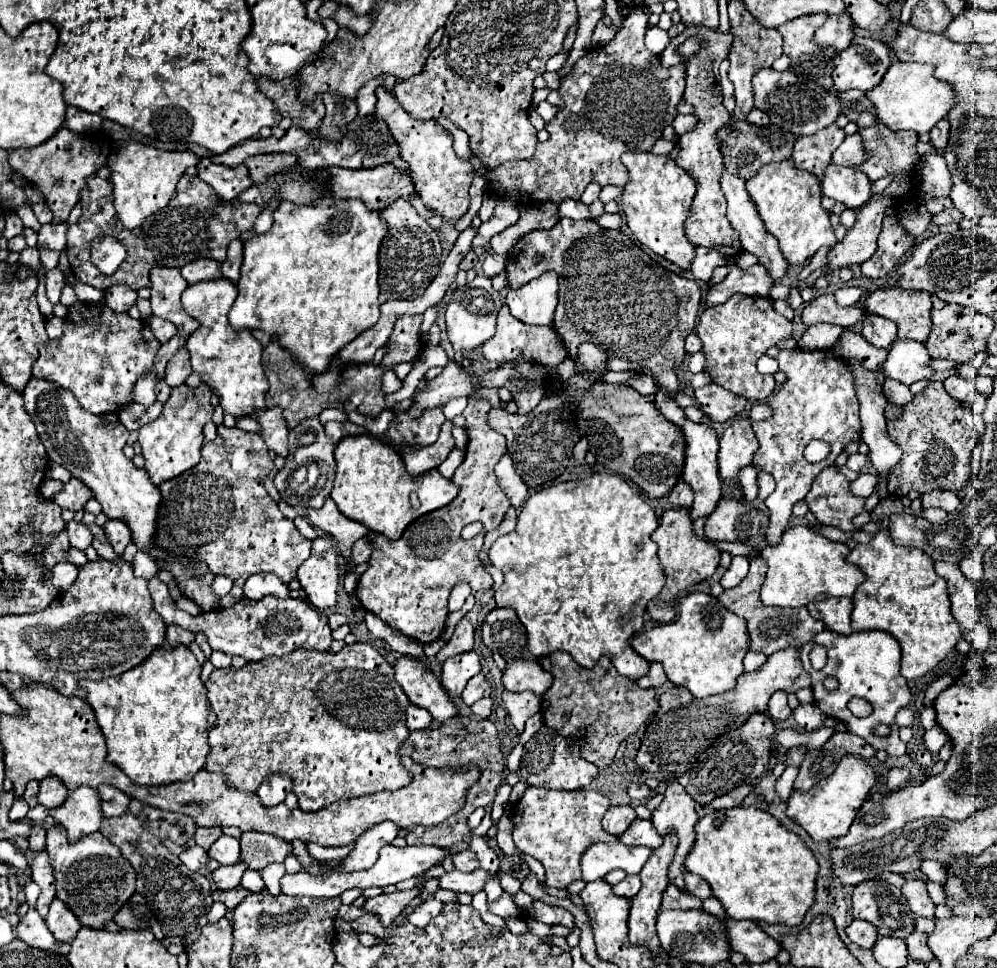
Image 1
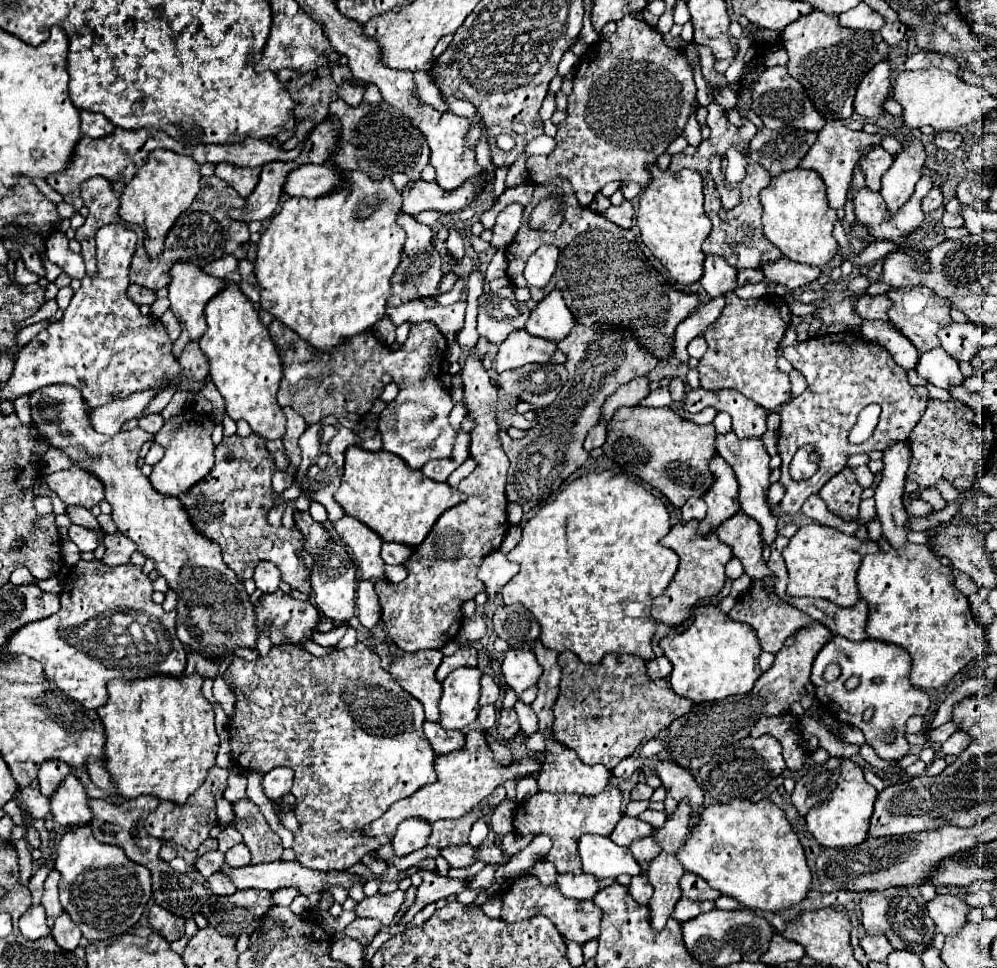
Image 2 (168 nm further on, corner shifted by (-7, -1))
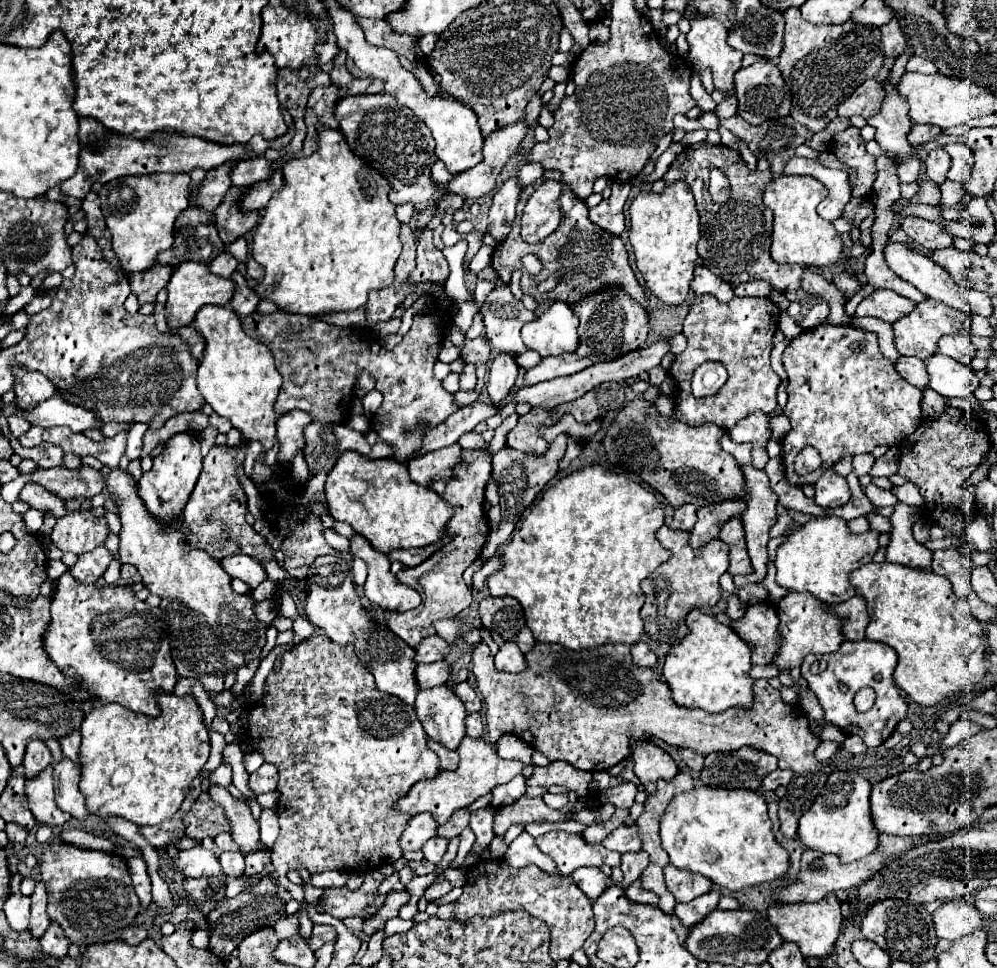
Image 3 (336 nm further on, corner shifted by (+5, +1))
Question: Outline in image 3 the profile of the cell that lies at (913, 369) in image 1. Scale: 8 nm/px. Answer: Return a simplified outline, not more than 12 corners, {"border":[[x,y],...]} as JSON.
{"border":[[942,353],[924,359],[930,389],[968,397],[978,387],[972,367]]}

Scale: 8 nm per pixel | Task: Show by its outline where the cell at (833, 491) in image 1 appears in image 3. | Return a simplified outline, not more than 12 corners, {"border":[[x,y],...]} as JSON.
{"border":[[830,467],[814,485],[820,507],[842,507],[850,499],[844,477]]}

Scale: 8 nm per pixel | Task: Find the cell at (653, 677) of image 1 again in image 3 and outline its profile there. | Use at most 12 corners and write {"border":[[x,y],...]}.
{"border":[[644,641],[632,645],[638,667],[656,667],[656,655]]}

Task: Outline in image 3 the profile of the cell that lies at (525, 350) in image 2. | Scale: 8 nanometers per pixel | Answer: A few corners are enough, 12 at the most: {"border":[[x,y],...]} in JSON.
{"border":[[498,353],[488,371],[486,391],[500,403],[520,371],[516,355]]}

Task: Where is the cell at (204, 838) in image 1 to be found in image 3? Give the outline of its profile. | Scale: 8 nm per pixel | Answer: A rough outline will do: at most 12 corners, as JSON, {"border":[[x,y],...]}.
{"border":[[230,833],[214,837],[220,851],[238,851]]}

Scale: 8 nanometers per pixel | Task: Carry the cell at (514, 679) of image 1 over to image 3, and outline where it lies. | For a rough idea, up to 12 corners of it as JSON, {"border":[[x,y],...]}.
{"border":[[516,643],[500,645],[498,671],[520,673],[526,657]]}

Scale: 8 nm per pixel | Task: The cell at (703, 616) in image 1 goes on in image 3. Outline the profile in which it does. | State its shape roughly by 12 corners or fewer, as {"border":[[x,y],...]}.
{"border":[[692,609],[662,675],[678,705],[752,703],[750,647]]}

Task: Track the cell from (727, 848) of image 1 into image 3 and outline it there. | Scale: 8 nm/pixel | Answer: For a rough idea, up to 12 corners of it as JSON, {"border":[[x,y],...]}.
{"border":[[674,797],[660,839],[674,867],[728,891],[782,879],[764,797]]}

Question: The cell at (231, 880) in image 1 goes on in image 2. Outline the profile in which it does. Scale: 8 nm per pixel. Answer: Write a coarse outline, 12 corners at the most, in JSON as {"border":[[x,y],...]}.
{"border":[[212,873],[206,885],[214,895],[232,895],[234,883],[226,875]]}

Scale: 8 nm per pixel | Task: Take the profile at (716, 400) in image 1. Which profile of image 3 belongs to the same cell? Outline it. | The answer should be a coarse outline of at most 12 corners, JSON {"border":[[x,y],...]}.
{"border":[[754,411],[730,429],[736,443],[754,443],[752,465],[768,463],[770,423]]}

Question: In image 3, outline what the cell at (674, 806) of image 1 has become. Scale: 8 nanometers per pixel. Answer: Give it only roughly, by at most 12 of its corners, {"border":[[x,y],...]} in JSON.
{"border":[[632,741],[634,773],[648,795],[678,775],[674,759],[652,741]]}

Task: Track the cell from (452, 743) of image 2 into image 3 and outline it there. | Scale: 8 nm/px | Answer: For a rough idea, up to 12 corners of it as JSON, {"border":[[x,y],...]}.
{"border":[[428,739],[428,747],[440,757],[440,767],[458,767],[458,751]]}

